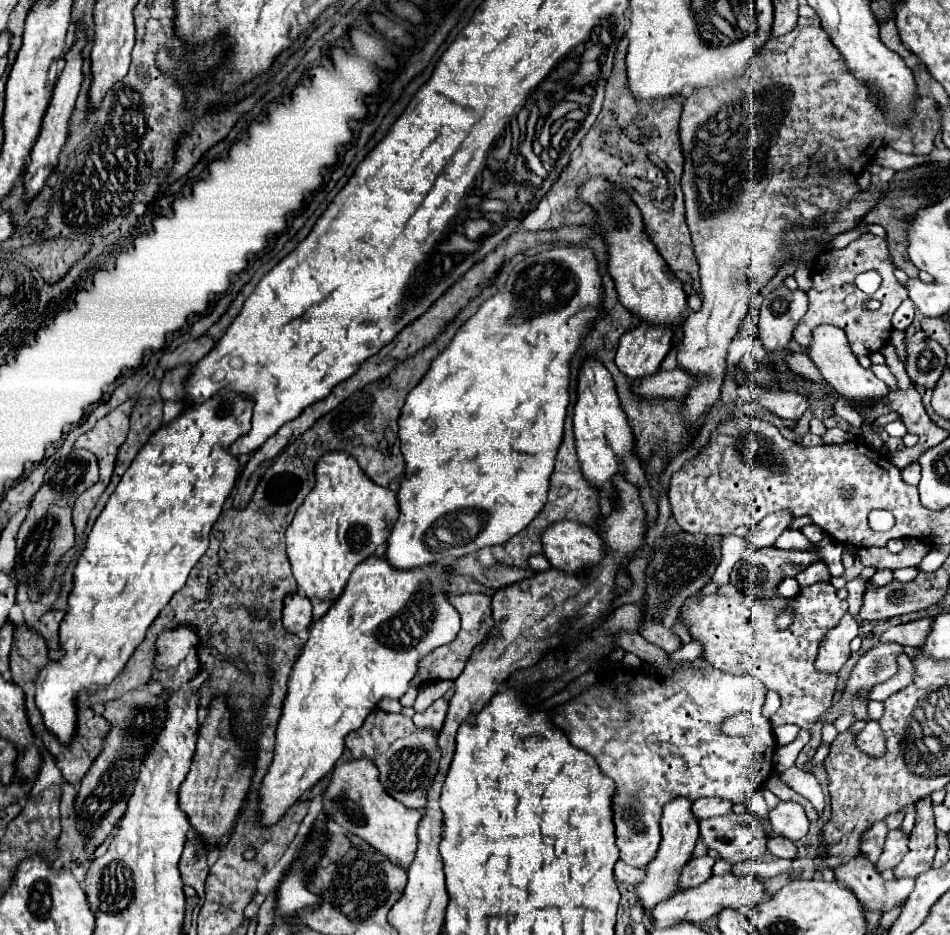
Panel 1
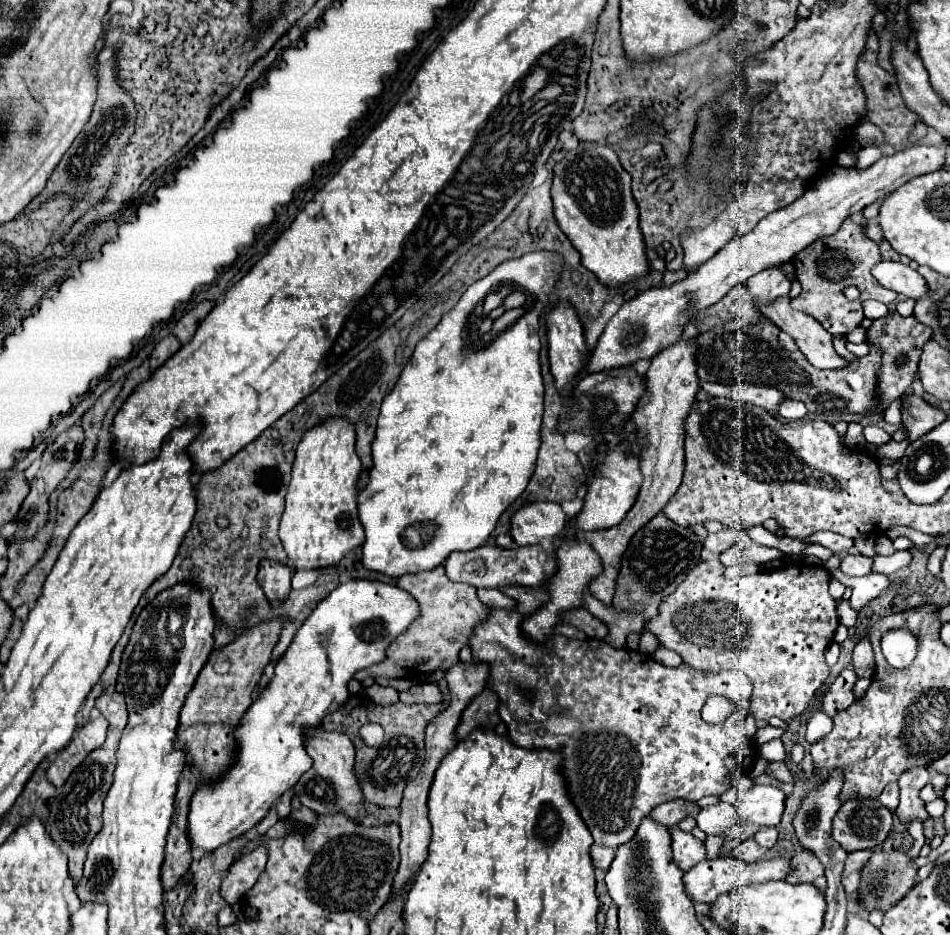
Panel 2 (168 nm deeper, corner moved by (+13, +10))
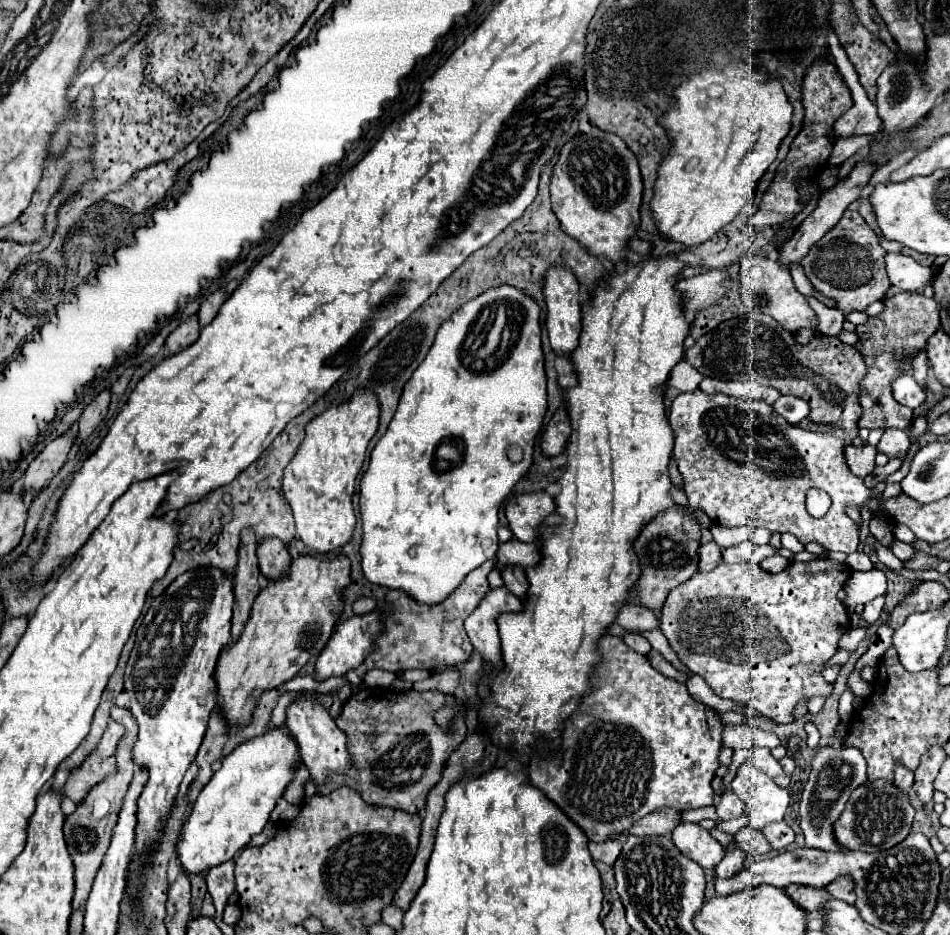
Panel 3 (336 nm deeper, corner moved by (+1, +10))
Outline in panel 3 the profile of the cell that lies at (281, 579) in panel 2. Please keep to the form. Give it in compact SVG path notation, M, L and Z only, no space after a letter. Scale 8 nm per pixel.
M263 538L257 544L257 560L265 578L283 576L291 566L291 556L279 538Z

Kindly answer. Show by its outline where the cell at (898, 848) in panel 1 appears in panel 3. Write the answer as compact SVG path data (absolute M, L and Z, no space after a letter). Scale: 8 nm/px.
M837 878L831 886L827 886L827 892L837 900L843 900L843 902L849 902L849 904L855 902L855 892L853 892L853 886L851 886L851 878Z

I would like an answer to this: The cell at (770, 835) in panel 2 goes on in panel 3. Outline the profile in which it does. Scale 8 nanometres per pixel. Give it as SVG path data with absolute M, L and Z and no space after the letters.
M783 820L765 826L765 828L763 828L763 834L765 834L765 838L767 838L767 842L769 842L769 846L771 846L773 850L785 850L785 848L791 846L793 840L795 840L795 832L793 832L793 830L789 828L789 824L783 822Z

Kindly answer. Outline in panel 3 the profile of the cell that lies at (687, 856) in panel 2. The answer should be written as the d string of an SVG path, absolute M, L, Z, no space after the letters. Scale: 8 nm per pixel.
M683 822L675 826L671 840L683 852L683 856L695 860L701 868L715 868L725 854L725 848L699 824Z

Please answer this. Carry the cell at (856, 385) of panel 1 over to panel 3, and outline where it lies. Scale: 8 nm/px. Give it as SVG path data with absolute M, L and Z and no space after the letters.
M745 254L741 258L741 270L739 270L739 282L741 282L741 300L749 310L757 310L763 314L773 316L785 330L797 332L801 328L811 328L815 330L817 318L807 304L807 298L797 292L789 270L779 262L771 258L759 258L755 254Z

